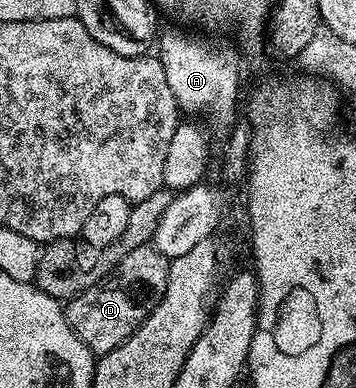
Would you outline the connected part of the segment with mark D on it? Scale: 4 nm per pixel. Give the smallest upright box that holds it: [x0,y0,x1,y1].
[66,244,170,355]

